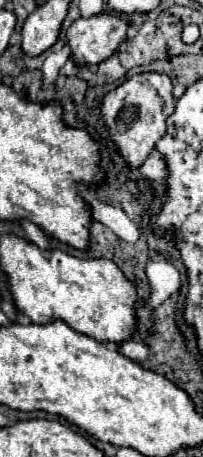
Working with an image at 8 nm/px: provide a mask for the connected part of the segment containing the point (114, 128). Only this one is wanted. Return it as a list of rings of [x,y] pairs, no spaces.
[[[160,72],[136,74],[104,96],[102,118],[128,166],[138,168],[144,164],[156,142],[166,134],[166,118],[174,112],[174,108],[176,98],[172,96],[172,82]]]

